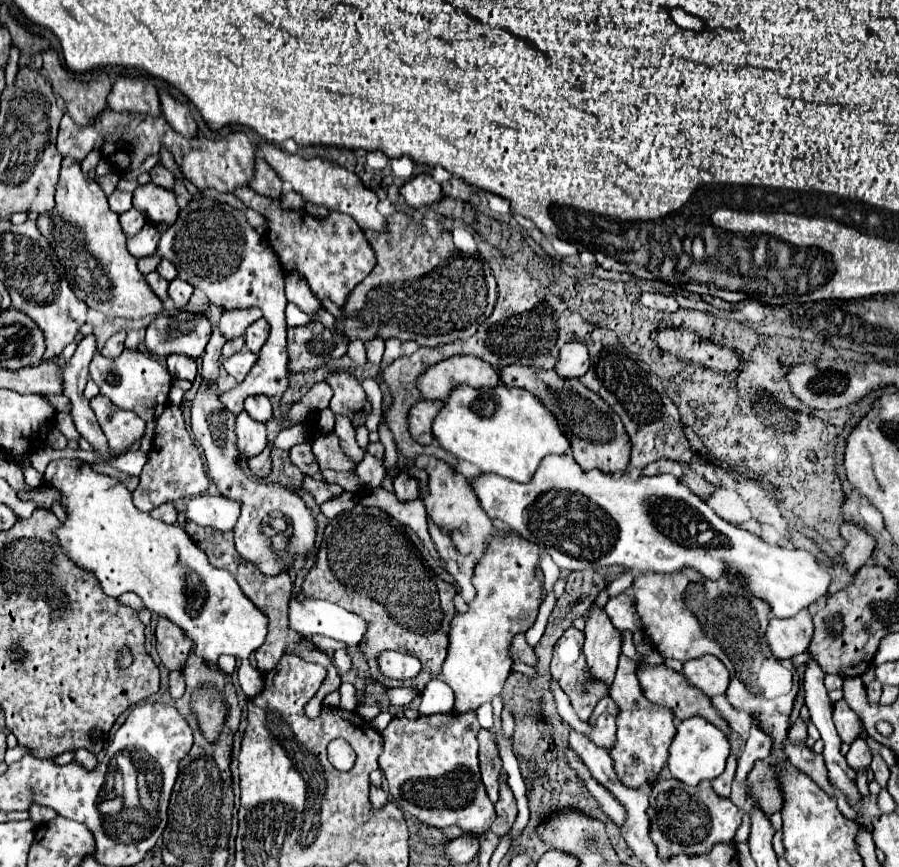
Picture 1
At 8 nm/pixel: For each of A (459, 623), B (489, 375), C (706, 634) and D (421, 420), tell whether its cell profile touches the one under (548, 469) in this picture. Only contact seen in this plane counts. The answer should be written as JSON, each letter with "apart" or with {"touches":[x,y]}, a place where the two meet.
{"A":{"touches":[527,540]},"B":"apart","C":{"touches":[711,579]},"D":"apart"}

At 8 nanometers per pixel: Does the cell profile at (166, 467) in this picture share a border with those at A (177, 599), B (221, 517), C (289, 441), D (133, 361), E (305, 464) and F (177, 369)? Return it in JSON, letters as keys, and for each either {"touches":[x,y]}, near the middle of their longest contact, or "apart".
{"A":{"touches":[136,506]},"B":{"touches":[195,494]},"C":"apart","D":{"touches":[161,413]},"E":"apart","F":"apart"}

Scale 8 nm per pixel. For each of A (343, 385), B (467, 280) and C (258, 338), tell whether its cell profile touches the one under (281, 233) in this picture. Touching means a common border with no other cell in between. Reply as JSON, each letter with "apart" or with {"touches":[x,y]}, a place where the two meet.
{"A":"apart","B":{"touches":[371,269]},"C":"apart"}

